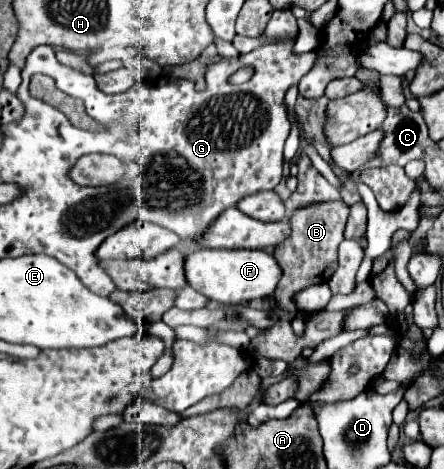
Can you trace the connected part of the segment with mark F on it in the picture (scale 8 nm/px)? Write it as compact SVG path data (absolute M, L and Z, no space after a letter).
M200 248L186 254L186 280L188 284L216 302L250 302L258 298L270 298L282 276L282 268L276 258L264 250L222 250L222 248Z

